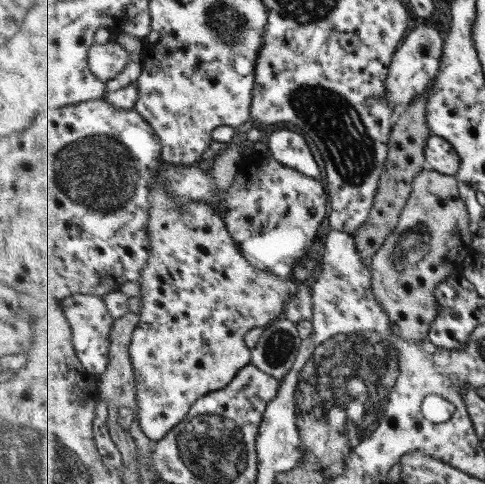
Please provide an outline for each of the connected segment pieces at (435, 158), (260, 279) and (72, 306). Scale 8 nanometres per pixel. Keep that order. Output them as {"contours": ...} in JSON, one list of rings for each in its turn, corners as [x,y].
{"contours":[[[[431,135],[427,139],[426,149],[427,168],[437,169],[446,175],[455,175],[460,167],[461,157],[455,147],[441,136]]],[[[159,172],[151,199],[152,254],[138,281],[142,306],[130,354],[137,379],[139,425],[154,443],[164,439],[173,429],[182,427],[198,399],[225,388],[239,372],[252,364],[252,349],[245,344],[245,336],[255,328],[266,328],[279,320],[276,318],[283,314],[288,300],[299,292],[300,287],[288,278],[255,268],[241,252],[226,222],[206,202],[189,203],[182,209],[166,189]]],[[[76,294],[64,299],[62,303],[69,324],[72,325],[73,345],[81,363],[97,376],[107,372],[107,368],[109,368],[109,344],[111,344],[111,332],[113,332],[113,323],[116,318],[109,314],[109,310],[103,302],[103,296]]]]}

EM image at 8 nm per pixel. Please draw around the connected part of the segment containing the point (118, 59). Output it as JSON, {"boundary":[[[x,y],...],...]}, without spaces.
{"boundary":[[[113,41],[107,44],[93,43],[92,50],[88,54],[88,61],[97,78],[109,82],[119,72],[125,70],[125,66],[130,60],[129,52],[121,44]]]}

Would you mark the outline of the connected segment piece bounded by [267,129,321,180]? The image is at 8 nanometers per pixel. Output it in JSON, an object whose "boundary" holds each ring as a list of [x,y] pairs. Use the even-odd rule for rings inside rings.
{"boundary":[[[279,129],[270,135],[267,144],[269,154],[285,166],[297,169],[305,173],[305,176],[317,180],[321,178],[321,166],[315,162],[315,156],[311,154],[309,144],[301,134]]]}

